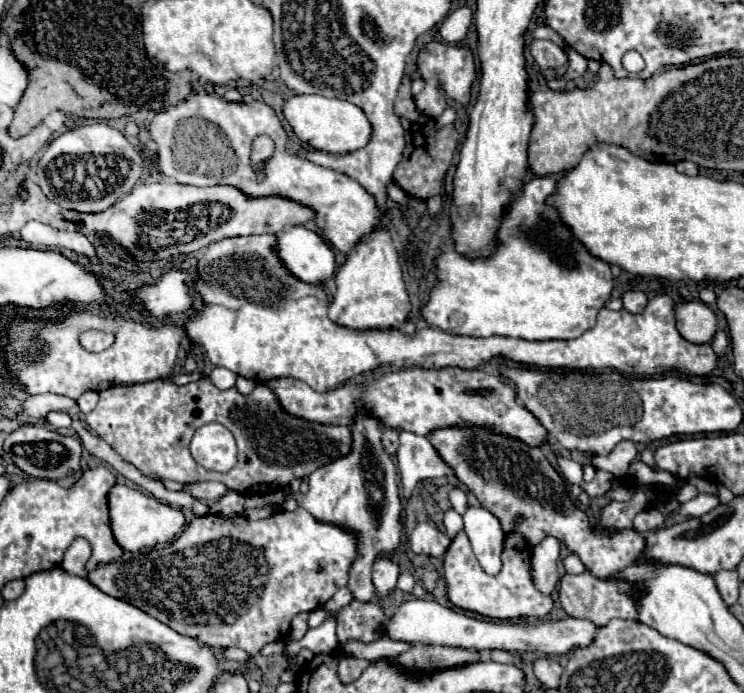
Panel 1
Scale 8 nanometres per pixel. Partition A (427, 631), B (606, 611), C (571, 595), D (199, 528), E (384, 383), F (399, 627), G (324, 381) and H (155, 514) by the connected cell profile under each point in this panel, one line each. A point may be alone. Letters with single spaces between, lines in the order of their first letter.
A F
B C
D
E
G
H

